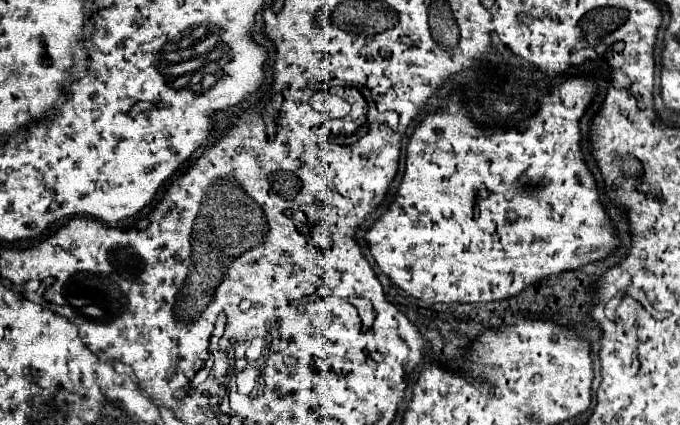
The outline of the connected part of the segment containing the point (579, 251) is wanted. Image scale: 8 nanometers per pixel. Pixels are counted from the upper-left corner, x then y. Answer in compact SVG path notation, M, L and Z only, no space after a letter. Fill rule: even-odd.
M571 78L561 82L551 90L551 94L543 96L539 100L541 108L533 118L529 118L525 130L517 128L477 128L475 122L467 116L467 112L457 104L457 100L451 100L451 104L443 110L439 110L433 116L427 116L421 126L415 128L409 146L407 146L407 166L403 182L397 190L397 196L393 204L383 212L383 216L369 228L365 234L369 242L369 250L373 258L377 260L379 268L409 296L415 296L427 304L435 302L491 302L491 300L505 300L515 294L519 294L529 284L537 282L543 276L559 274L563 270L575 270L583 264L603 260L617 248L617 238L613 236L613 228L609 224L609 218L603 212L603 206L599 202L599 194L595 188L595 178L585 166L585 158L579 150L579 118L583 116L587 104L597 92L597 84L589 78Z

